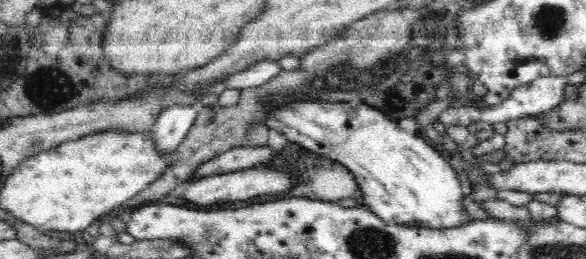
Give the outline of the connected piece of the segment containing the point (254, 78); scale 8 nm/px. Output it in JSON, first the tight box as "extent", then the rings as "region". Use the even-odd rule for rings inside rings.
{"extent":[208,59,282,95],"region":[[[263,59],[247,67],[243,72],[229,76],[225,81],[208,85],[208,88],[210,88],[208,95],[220,95],[222,90],[230,88],[242,90],[264,85],[266,81],[272,77],[276,77],[276,74],[282,70],[282,66],[278,64],[278,60]]]}

